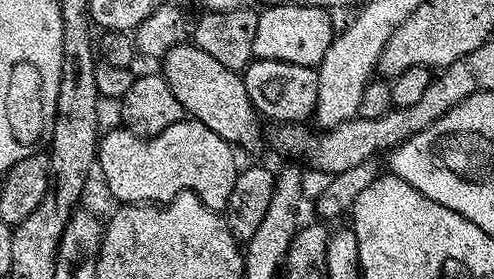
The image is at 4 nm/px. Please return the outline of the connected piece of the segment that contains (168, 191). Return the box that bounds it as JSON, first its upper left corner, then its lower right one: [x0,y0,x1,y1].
[97,118,240,213]

